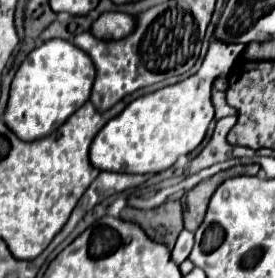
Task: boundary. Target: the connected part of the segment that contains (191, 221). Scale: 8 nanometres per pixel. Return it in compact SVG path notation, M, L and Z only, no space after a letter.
M247 164L247 166L233 166L229 170L223 170L203 182L199 182L195 188L191 188L183 202L185 202L185 208L183 208L183 222L185 222L185 228L189 232L195 232L199 228L199 224L203 222L203 216L207 212L207 204L209 204L209 198L213 196L213 192L217 190L217 186L227 180L227 178L233 178L233 176L255 176L259 172L259 166L257 164Z

